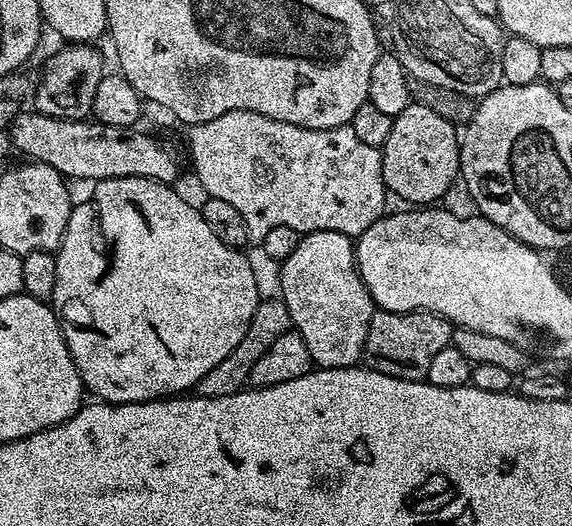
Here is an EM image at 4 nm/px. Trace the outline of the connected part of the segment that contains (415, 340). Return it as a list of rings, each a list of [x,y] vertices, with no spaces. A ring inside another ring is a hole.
[[[380,311],[369,321],[362,362],[372,371],[398,379],[426,380],[429,364],[440,349],[451,346],[453,325],[428,311]]]

